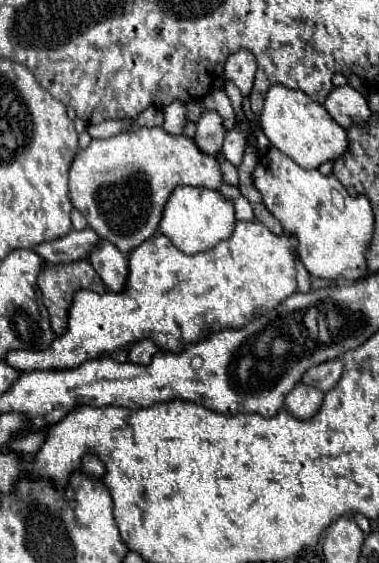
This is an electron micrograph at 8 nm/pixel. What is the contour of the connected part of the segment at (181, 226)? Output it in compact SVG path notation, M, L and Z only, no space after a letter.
M176 187L164 207L164 215L160 221L160 233L166 235L174 247L178 247L186 255L202 253L212 249L216 243L228 239L234 231L234 205L226 201L218 191L204 187Z

